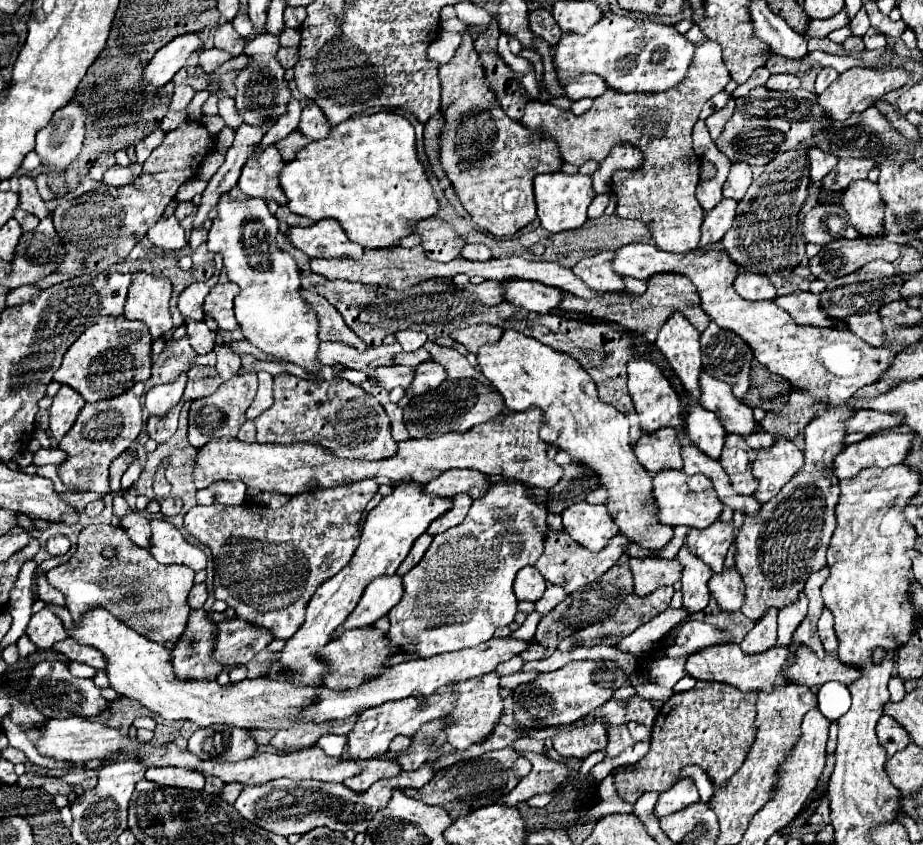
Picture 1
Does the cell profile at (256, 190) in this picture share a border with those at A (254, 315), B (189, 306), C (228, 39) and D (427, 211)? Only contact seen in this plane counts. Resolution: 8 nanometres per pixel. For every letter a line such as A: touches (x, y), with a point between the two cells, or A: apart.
A: touches (258, 197)
B: apart
C: apart
D: touches (281, 185)

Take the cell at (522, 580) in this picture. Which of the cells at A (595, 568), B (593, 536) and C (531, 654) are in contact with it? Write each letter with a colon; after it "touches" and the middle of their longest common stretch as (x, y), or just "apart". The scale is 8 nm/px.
A: touches (540, 573)
B: apart
C: apart

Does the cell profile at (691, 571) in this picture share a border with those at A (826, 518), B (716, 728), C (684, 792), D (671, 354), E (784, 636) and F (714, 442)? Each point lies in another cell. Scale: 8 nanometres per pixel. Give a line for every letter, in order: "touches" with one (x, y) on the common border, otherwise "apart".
A: apart
B: apart
C: apart
D: apart
E: apart
F: apart

